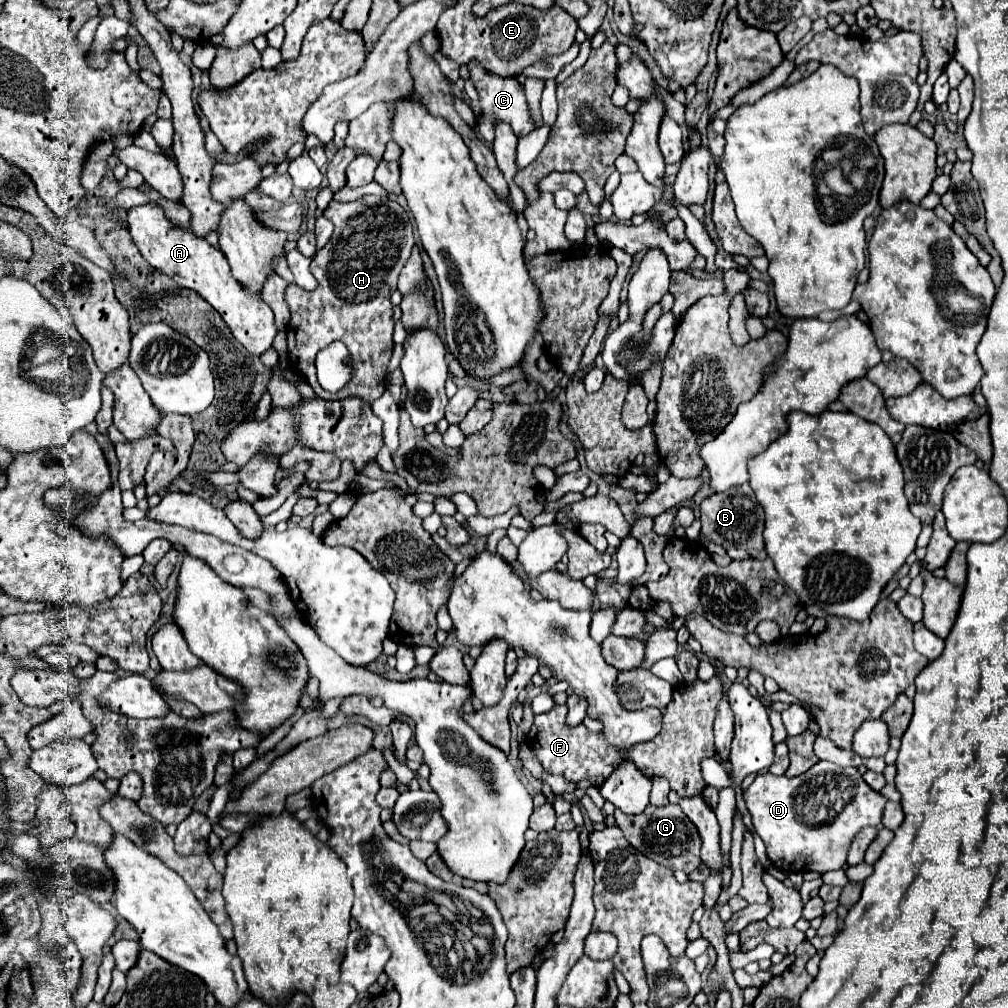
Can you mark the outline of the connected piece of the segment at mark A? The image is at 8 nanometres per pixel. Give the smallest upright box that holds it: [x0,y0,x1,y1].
[128,201,276,355]

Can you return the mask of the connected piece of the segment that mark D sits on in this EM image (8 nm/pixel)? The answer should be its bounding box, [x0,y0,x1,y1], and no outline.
[744,761,886,873]

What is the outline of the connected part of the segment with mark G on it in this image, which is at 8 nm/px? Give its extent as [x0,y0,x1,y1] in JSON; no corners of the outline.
[614,803,702,875]

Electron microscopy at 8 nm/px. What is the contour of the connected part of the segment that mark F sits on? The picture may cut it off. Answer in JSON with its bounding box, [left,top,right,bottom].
[528,705,622,785]

